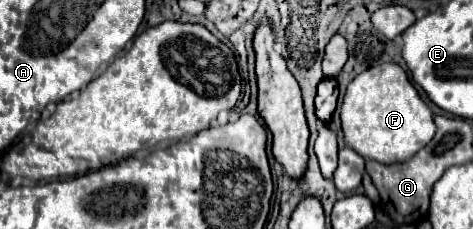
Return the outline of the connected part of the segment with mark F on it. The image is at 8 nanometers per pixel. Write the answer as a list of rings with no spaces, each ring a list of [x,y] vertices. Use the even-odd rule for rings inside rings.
[[[396,63],[370,67],[370,71],[356,75],[344,95],[340,119],[346,143],[364,159],[380,163],[408,161],[426,147],[436,133],[432,111],[418,97],[406,71]]]

